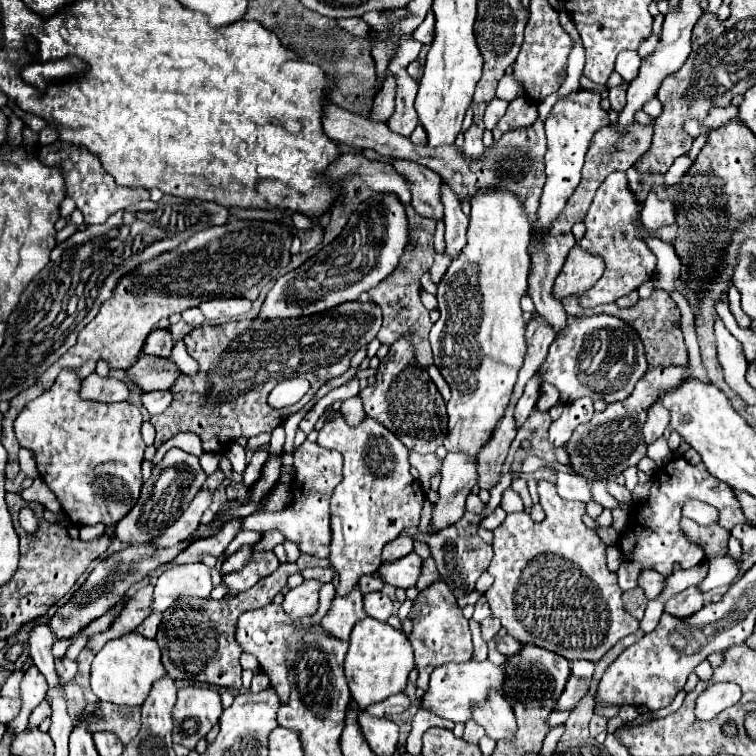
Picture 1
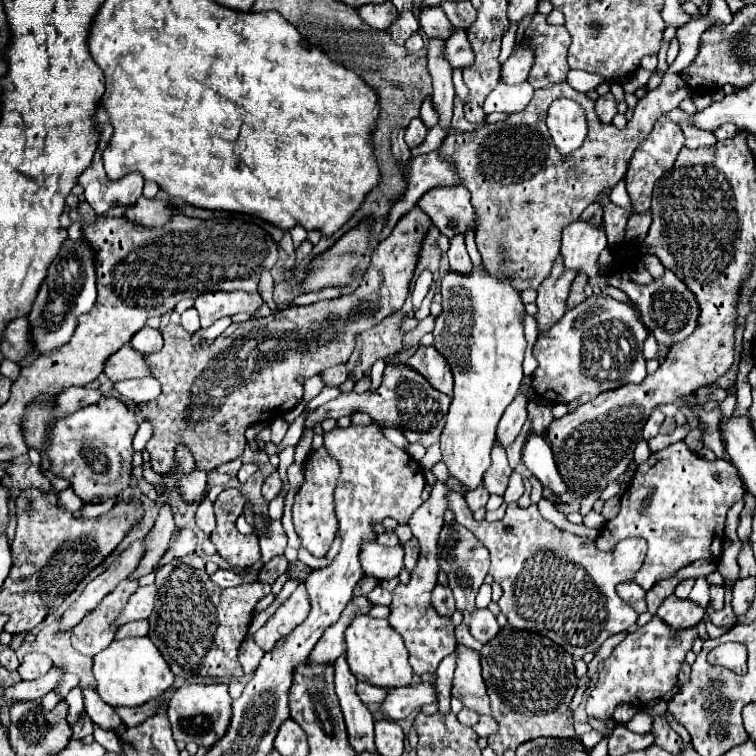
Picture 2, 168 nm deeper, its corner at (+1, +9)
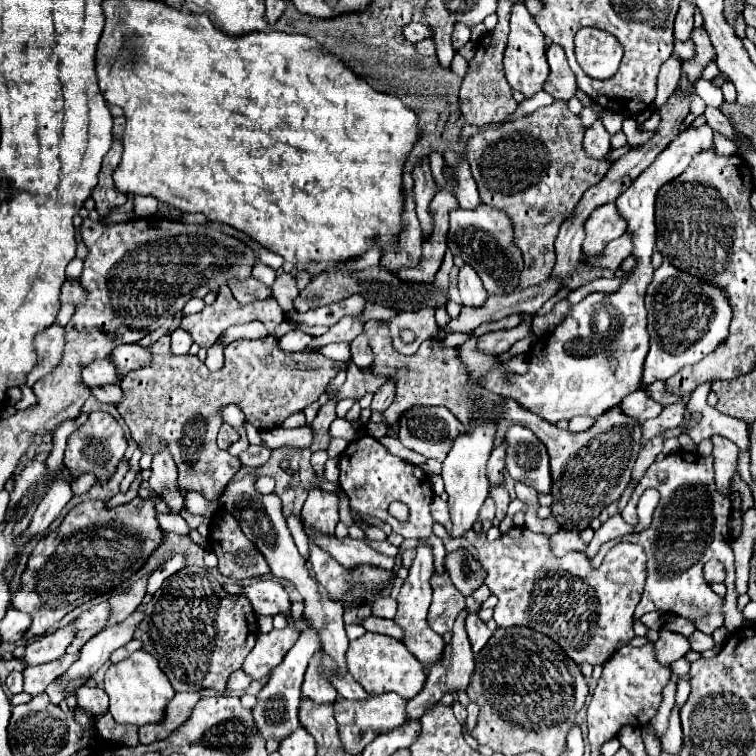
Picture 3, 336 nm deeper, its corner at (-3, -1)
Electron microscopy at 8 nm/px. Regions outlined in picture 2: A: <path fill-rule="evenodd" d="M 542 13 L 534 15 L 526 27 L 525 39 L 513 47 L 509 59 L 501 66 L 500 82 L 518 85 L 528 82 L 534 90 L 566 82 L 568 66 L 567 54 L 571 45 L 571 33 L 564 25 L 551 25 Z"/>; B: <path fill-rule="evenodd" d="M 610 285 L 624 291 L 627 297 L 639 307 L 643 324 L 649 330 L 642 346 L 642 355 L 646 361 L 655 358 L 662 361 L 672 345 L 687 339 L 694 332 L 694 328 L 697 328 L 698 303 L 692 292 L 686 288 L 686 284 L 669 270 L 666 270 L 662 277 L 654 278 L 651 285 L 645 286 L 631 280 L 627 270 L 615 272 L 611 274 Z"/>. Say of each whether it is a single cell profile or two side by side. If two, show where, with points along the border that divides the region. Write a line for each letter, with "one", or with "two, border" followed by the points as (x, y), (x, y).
A: two, border (524, 40), (524, 44), (532, 52), (532, 63), (527, 81)
B: two, border (649, 330), (658, 344), (658, 358)

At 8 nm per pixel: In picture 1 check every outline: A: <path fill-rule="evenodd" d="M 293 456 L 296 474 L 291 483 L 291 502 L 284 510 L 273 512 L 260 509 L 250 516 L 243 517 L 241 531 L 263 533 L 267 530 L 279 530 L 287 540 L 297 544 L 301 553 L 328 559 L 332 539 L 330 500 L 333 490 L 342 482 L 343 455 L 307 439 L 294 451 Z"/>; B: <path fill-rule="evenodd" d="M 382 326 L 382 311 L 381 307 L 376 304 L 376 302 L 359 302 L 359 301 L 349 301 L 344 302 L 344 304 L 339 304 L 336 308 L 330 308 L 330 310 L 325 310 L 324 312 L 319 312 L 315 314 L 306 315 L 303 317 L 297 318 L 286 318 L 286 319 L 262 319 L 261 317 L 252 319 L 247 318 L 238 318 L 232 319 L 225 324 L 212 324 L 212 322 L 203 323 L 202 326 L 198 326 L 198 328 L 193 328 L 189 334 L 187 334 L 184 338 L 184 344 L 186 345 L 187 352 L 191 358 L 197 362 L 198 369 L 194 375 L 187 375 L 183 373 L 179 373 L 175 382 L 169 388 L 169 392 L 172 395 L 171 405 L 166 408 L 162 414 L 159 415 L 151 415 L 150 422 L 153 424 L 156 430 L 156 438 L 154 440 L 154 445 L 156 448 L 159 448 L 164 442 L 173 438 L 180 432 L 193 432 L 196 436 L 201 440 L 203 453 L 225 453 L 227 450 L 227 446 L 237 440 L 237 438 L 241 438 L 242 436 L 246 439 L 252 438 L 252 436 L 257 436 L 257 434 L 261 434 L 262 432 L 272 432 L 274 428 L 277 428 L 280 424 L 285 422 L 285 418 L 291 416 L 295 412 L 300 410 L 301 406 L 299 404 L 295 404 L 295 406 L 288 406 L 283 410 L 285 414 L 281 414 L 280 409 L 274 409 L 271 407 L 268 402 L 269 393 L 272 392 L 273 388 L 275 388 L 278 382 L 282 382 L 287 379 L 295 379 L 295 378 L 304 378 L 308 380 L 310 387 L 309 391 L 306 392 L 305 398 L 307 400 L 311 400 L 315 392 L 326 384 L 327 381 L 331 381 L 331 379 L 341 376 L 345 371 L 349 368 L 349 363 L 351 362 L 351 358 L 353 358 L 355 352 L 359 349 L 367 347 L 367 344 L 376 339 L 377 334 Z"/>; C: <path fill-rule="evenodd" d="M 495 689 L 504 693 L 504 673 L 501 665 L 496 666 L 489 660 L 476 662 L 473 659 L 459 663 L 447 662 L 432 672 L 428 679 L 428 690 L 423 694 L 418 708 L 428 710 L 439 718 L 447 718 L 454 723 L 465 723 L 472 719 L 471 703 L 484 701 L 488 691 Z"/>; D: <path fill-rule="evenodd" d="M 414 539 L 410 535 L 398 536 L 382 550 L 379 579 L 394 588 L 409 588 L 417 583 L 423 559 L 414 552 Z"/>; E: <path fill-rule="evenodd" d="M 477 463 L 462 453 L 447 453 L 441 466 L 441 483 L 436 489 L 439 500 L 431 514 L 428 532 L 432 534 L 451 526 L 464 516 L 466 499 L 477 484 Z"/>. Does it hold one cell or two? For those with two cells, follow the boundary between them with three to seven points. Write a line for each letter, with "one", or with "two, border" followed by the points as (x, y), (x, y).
A: one
B: one
C: one
D: two, border (413, 551), (395, 559), (382, 561)
E: one

